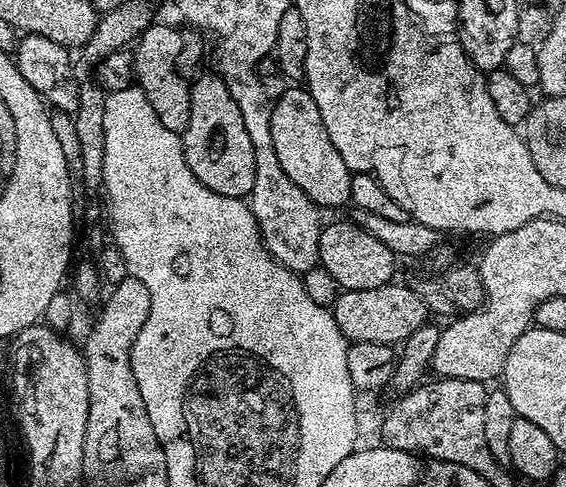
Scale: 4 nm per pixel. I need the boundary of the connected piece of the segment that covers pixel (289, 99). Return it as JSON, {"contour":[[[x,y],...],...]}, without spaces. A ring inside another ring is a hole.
{"contour":[[[292,85],[272,104],[270,117],[270,137],[274,141],[274,153],[286,172],[286,177],[310,197],[317,207],[347,208],[352,201],[353,172],[342,161],[342,155],[334,147],[323,125],[322,116],[315,104],[314,97],[303,86]]]}

